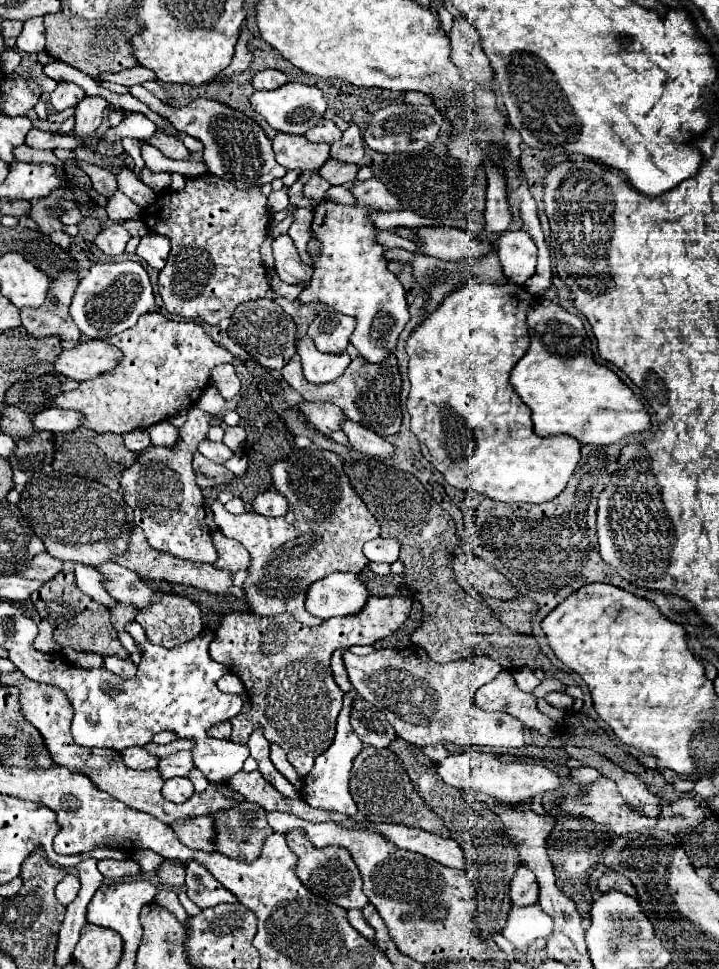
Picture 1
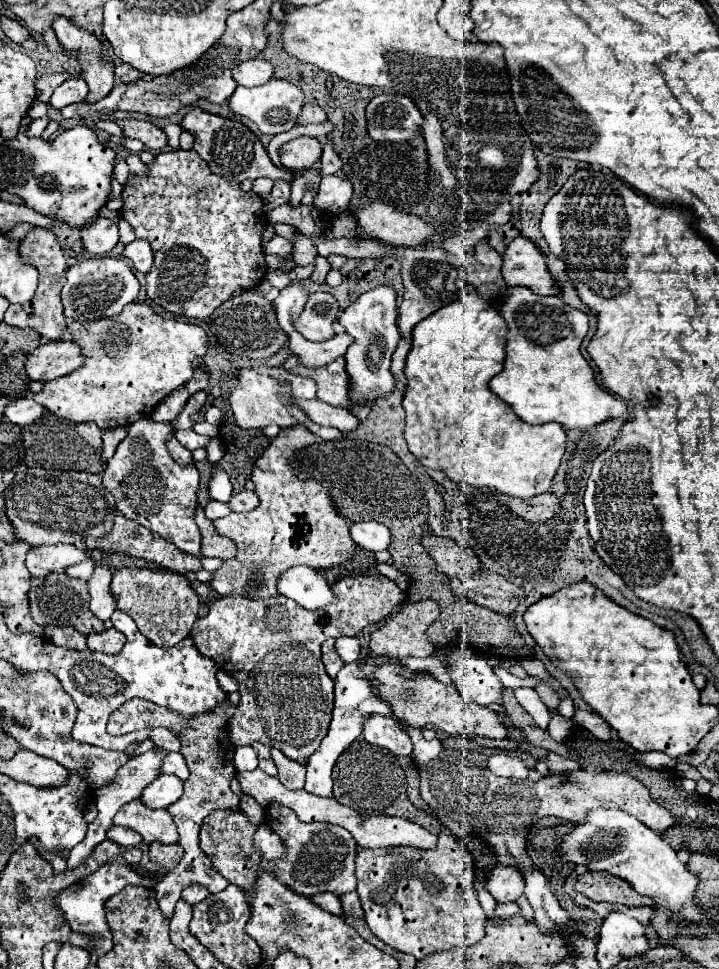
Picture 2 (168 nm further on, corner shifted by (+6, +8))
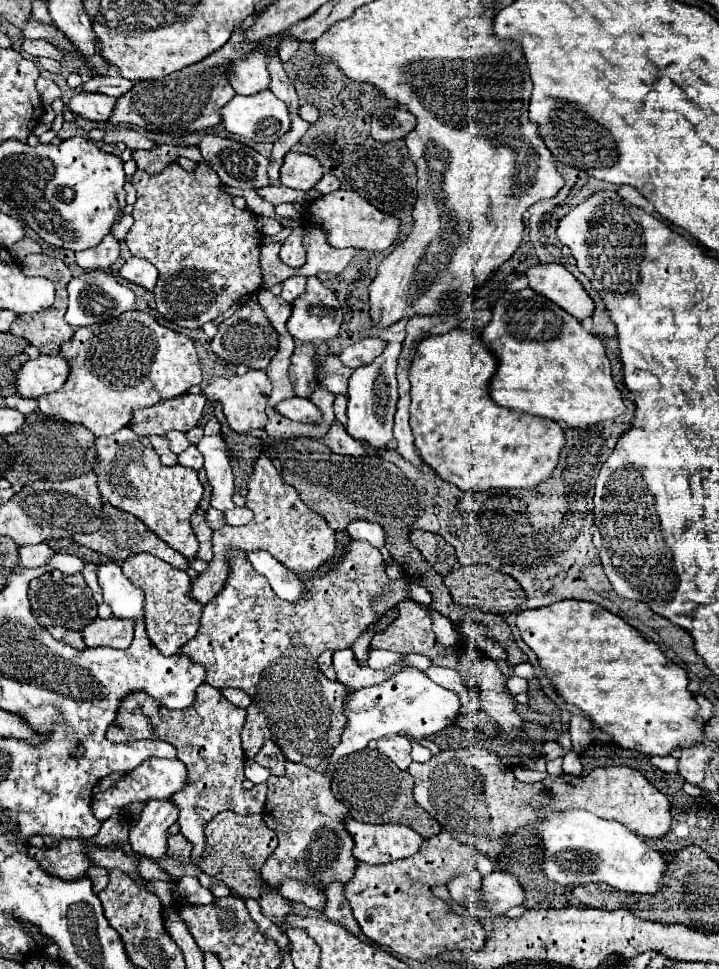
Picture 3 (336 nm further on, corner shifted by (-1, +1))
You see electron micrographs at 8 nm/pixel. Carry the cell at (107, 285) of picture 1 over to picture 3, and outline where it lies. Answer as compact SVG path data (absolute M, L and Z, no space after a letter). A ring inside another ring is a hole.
M87 270L79 274L77 278L71 278L71 282L67 284L67 292L69 292L69 308L67 308L65 320L73 328L117 318L125 310L133 310L135 300L137 300L135 292L127 284L123 284L115 274L105 272L105 270Z

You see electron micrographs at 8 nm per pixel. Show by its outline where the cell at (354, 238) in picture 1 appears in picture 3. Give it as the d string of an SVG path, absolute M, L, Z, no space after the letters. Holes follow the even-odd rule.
M387 342L383 354L371 364L359 366L349 378L349 406L347 406L347 432L361 442L369 442L375 450L385 448L393 440L393 414L397 410L397 360L401 342Z

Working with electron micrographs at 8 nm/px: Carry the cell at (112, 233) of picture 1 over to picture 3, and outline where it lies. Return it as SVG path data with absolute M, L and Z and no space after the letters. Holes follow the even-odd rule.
M107 234L97 246L77 252L75 258L85 270L107 270L119 258L119 242L113 234Z

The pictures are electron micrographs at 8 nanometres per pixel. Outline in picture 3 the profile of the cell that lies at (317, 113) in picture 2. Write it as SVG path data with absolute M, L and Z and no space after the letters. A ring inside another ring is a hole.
M303 104L303 106L299 108L299 114L301 114L301 118L303 118L303 120L307 120L309 124L317 122L317 120L319 120L319 116L321 116L321 112L319 112L313 104Z

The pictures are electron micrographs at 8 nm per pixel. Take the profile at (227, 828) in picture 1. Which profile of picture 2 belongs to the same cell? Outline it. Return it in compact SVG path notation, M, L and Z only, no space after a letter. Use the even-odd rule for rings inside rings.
M244 795L238 809L240 809L242 813L246 813L248 819L250 819L254 825L262 825L262 821L264 821L264 807L260 807L260 805L256 803L256 799L252 799L250 795Z

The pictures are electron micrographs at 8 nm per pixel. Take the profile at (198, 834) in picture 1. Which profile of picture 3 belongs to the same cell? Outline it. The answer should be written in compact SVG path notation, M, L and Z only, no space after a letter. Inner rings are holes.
M225 810L225 812L217 814L213 818L213 822L207 824L205 838L207 838L207 846L205 846L199 868L205 874L225 882L237 896L257 900L261 906L261 912L269 920L283 922L283 918L293 910L293 904L291 904L291 900L281 896L279 888L267 888L267 882L261 876L261 866L267 862L271 852L275 852L275 848L277 848L275 832L265 826L263 816L261 814L239 816L231 810Z

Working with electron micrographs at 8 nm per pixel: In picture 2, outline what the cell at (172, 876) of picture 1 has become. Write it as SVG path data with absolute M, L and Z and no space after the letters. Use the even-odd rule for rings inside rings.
M152 843L150 845L150 861L158 867L164 867L166 871L172 871L178 861L182 859L182 847L178 843L164 845L164 843Z

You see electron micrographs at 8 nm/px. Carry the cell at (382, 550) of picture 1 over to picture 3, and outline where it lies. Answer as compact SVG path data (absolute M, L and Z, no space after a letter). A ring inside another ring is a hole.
M355 520L349 524L347 528L349 536L353 540L363 540L369 542L375 548L383 548L385 546L385 530L383 526L375 524L375 522L367 522L367 520Z

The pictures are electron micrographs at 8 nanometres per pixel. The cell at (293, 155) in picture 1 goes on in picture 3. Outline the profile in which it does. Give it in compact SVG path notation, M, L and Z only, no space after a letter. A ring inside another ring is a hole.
M289 152L281 166L281 184L295 190L311 190L323 176L323 166L315 156Z

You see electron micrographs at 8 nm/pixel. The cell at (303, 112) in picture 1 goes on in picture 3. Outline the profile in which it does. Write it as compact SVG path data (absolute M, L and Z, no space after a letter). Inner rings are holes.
M263 90L253 96L235 96L231 102L223 106L221 116L227 132L253 138L255 142L275 142L291 128L291 116L289 116L287 104L281 102L271 90Z

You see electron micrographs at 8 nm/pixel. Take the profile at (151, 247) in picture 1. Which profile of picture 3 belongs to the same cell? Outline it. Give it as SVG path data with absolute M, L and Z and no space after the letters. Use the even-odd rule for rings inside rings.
M129 258L123 268L119 270L119 274L135 284L141 284L147 290L153 290L155 282L157 282L157 270L151 262L143 260L143 258Z

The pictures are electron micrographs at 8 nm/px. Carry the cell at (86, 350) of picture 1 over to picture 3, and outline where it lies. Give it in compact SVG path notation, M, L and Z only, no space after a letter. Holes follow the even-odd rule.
M41 354L37 360L29 360L17 374L17 392L25 398L39 398L43 394L59 390L69 376L69 362L59 354Z

